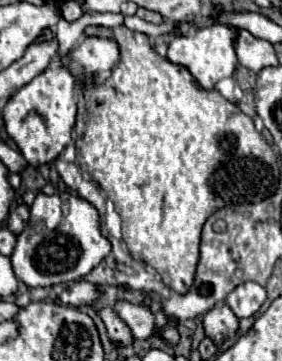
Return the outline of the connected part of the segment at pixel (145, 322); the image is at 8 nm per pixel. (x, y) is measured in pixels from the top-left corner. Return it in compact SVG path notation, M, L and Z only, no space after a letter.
M118 299L112 307L112 311L128 325L130 333L138 341L146 341L154 333L154 317L150 309L144 309L140 305L134 305L130 301Z

